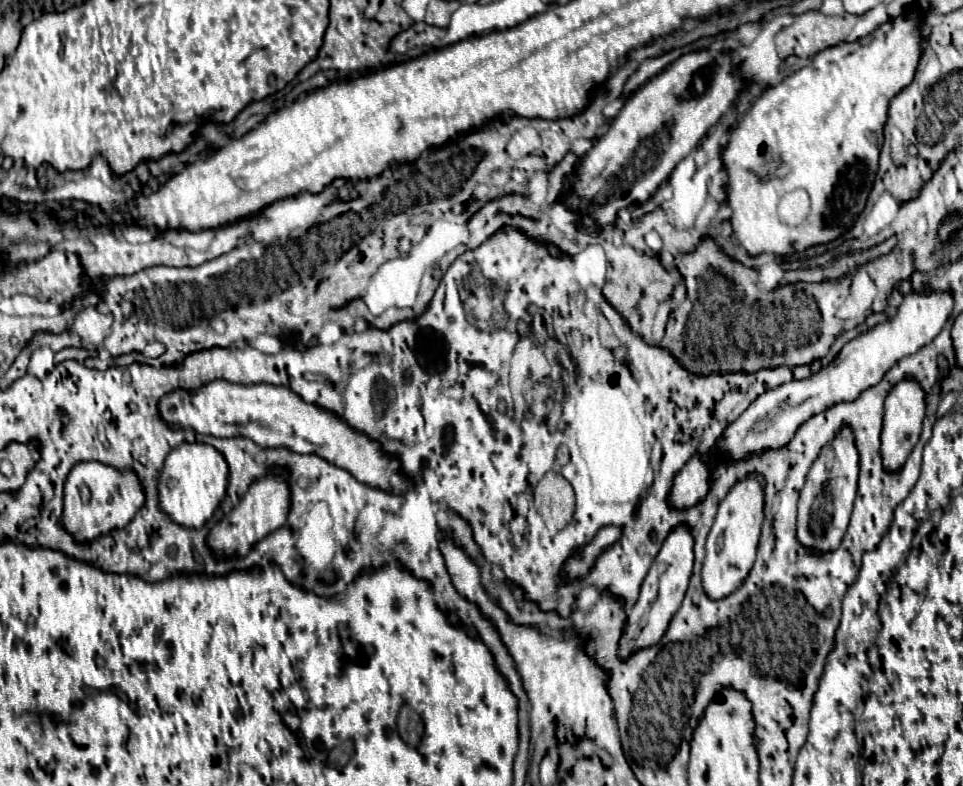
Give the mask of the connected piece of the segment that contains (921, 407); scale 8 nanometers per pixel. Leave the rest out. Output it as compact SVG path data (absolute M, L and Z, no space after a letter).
M913 380L899 382L885 400L885 414L883 414L883 432L881 432L881 456L883 468L887 472L899 472L911 454L911 448L917 444L921 434L921 424L925 418L925 392Z

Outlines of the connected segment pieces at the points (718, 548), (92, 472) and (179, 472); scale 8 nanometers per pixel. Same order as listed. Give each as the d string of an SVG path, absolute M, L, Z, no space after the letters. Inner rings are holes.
M751 474L745 480L737 482L731 492L725 496L725 500L719 504L719 512L715 516L715 522L709 530L707 544L705 544L705 560L701 568L701 580L703 590L711 600L721 600L723 596L729 596L743 584L749 570L755 562L755 550L761 534L761 522L763 522L763 482L761 476Z
M79 462L73 466L65 480L63 488L63 516L61 524L65 532L69 532L75 542L85 544L91 540L97 540L99 536L105 536L107 532L115 528L123 528L135 512L143 506L143 488L135 472L121 472L111 466L105 466L101 462ZM79 484L87 484L91 496L81 498L79 496Z
M183 442L179 448L173 448L167 454L161 476L173 478L177 484L175 484L175 488L171 488L171 490L165 488L165 492L157 494L159 508L163 508L163 512L167 512L167 516L171 516L171 522L175 522L183 528L203 528L225 496L227 462L209 444Z

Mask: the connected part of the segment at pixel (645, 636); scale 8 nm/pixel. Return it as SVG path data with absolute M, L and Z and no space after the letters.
M679 526L663 542L659 554L655 556L641 584L639 600L627 612L623 634L619 638L619 654L623 658L633 656L635 652L639 652L639 648L649 648L651 644L657 644L661 640L663 632L667 632L667 624L671 622L671 616L675 616L679 604L683 602L691 568L693 568L693 534L689 532L687 526Z

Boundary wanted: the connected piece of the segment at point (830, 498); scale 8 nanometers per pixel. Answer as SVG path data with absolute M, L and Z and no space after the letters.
M843 428L835 440L831 440L811 466L807 482L801 490L797 508L797 540L811 552L831 552L839 548L843 534L849 526L853 500L857 494L859 476L859 454L849 428Z

